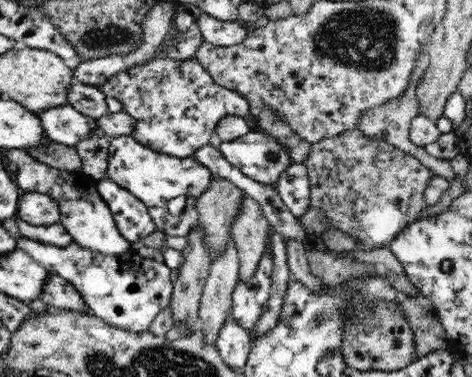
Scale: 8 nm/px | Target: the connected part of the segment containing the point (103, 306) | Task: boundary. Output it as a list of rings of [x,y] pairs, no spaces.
[[[21,237],[17,239],[17,244],[51,275],[57,274],[74,285],[90,313],[123,331],[147,331],[156,315],[170,305],[173,293],[171,267],[142,257],[132,249],[111,256],[85,249],[75,242],[68,247],[55,247]]]

